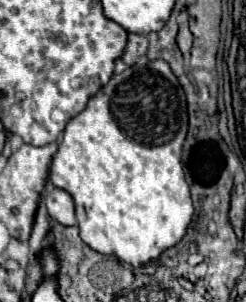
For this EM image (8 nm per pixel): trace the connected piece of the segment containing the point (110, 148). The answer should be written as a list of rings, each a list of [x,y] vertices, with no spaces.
[[[152,60],[144,66],[134,64],[122,74],[114,74],[110,82],[90,98],[86,110],[68,122],[50,164],[50,180],[74,198],[80,238],[92,250],[112,254],[132,266],[142,266],[184,238],[194,214],[190,188],[180,162],[186,130],[186,94],[166,60]]]

